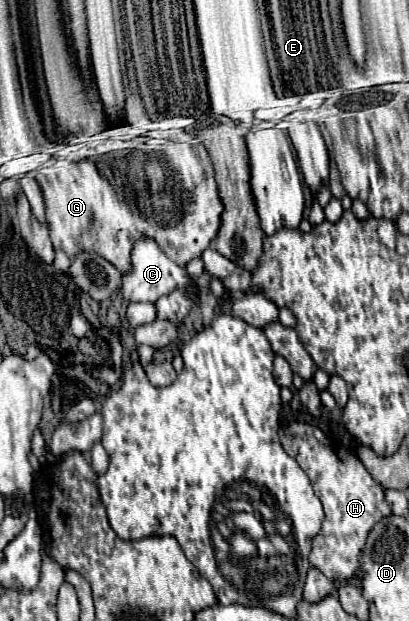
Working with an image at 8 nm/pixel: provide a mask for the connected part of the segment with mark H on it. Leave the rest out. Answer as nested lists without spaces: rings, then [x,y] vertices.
[[[290,423],[280,427],[278,437],[284,451],[304,469],[314,493],[324,505],[324,521],[320,533],[312,541],[310,565],[320,569],[328,579],[336,581],[336,585],[348,583],[354,577],[362,579],[362,567],[358,567],[362,543],[366,543],[366,535],[370,533],[370,527],[378,523],[378,519],[392,515],[392,509],[386,501],[386,489],[372,479],[358,457],[346,455],[346,459],[342,459],[333,444],[334,440],[328,443],[326,435],[314,425]]]

